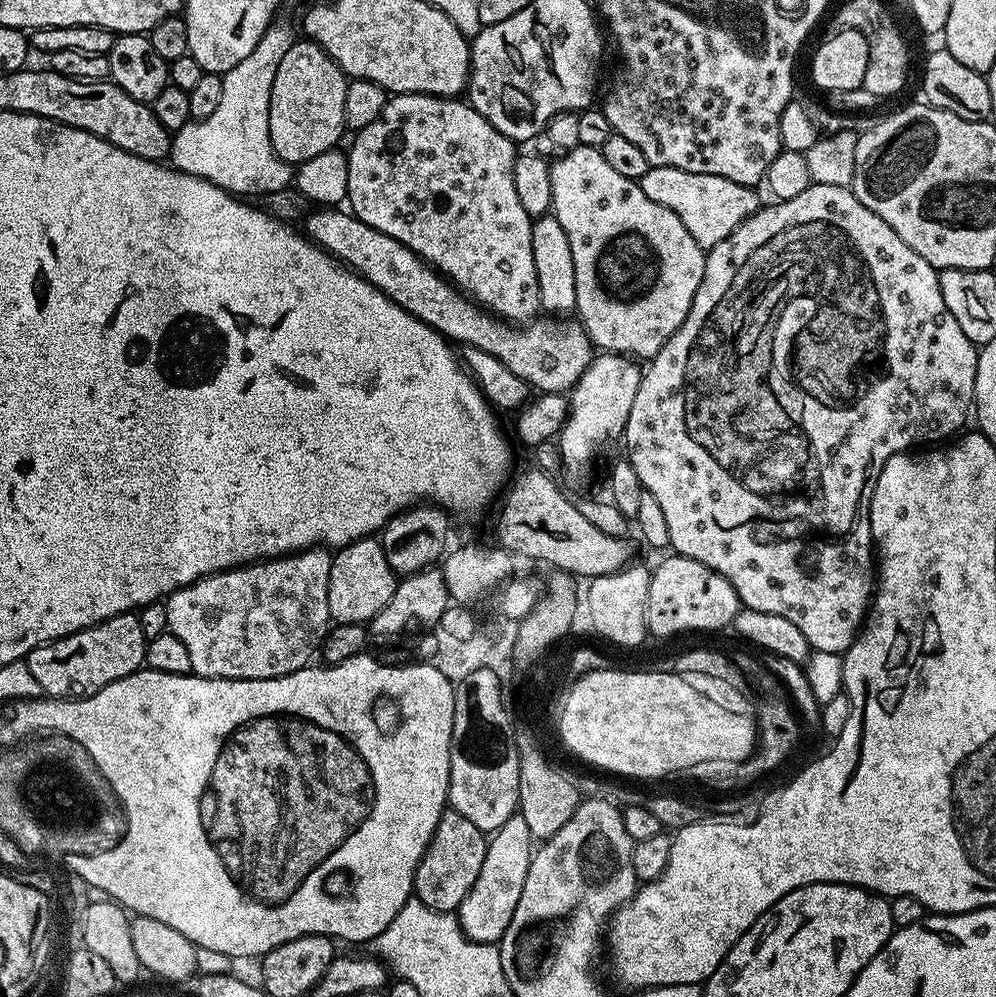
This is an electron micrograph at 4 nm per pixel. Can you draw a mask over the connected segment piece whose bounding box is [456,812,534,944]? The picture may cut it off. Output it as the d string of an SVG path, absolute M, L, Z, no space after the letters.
M518 812L491 835L478 878L456 911L460 928L472 941L479 944L499 943L513 917L514 907L521 898L533 850L534 837L530 834L526 820Z

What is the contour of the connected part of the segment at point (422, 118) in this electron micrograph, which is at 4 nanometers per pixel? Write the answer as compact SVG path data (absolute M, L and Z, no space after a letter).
M417 92L393 95L382 114L353 136L352 145L346 148L350 170L346 204L352 215L366 226L398 238L402 246L414 250L445 280L501 320L528 322L541 311L530 246L532 225L522 202L518 202L518 190L514 190L512 171L518 148L510 137L494 130L463 99Z

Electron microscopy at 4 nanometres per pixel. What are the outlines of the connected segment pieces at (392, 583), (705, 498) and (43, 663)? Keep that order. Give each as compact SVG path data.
M376 538L353 540L332 557L330 566L330 614L336 624L367 625L390 602L398 583L396 571L386 562L384 547Z
M811 183L806 190L802 190L802 194L794 194L794 198L789 200L771 203L765 203L750 218L742 221L730 235L722 238L722 242L707 249L704 257L702 286L698 286L698 290L694 294L690 314L686 314L680 329L669 338L666 346L662 346L658 355L647 361L646 367L643 369L638 394L634 394L634 406L630 406L630 418L626 418L622 445L624 444L625 450L628 451L625 452L626 458L634 466L634 471L638 473L645 492L654 496L654 501L658 502L662 514L665 515L670 548L675 555L694 558L694 562L702 562L706 567L713 568L715 572L722 574L728 579L730 586L734 586L744 608L753 608L759 612L769 612L778 614L782 618L790 618L790 622L794 622L794 626L798 626L798 630L802 630L809 649L817 652L843 654L855 642L861 631L866 620L866 613L870 608L870 601L874 596L874 541L870 526L870 502L874 494L874 486L878 482L878 474L890 457L896 456L900 452L908 452L911 449L911 444L928 446L933 442L944 442L955 437L965 427L963 424L970 420L970 413L973 411L976 399L978 348L977 345L970 342L970 338L966 338L966 334L962 334L962 326L958 326L958 318L954 318L954 314L950 314L950 310L946 310L946 302L942 302L940 272L933 268L930 262L926 262L926 258L922 258L922 254L910 250L910 246L906 246L906 242L902 242L902 238L898 238L898 234L894 234L894 230L890 230L890 226L886 226L886 222L882 222L882 218L878 218L878 214L874 214L874 210L866 210L866 206L862 206L862 202L858 202L851 187L843 188L842 186Z
M130 611L104 620L101 624L96 624L92 628L84 628L80 632L38 646L28 653L26 661L30 673L34 674L35 681L41 686L45 697L83 700L84 697L98 694L98 690L102 690L130 674L141 671L145 667L144 655L147 645L148 639L146 634L142 634L142 622L139 615L135 611Z

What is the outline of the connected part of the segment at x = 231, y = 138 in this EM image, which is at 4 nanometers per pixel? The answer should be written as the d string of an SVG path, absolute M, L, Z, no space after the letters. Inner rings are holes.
M279 20L268 25L247 58L242 58L234 70L223 73L222 99L214 114L192 120L172 136L171 167L208 180L241 198L259 198L293 183L293 165L279 160L270 142L270 90L274 74L278 74L278 62L286 58L286 50L298 39L291 22Z

